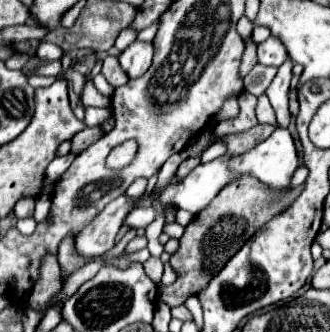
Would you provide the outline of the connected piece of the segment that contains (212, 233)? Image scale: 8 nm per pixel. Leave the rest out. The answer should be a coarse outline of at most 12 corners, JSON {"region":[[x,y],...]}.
{"region":[[243,175],[187,225],[171,257],[171,307],[285,207]]}

